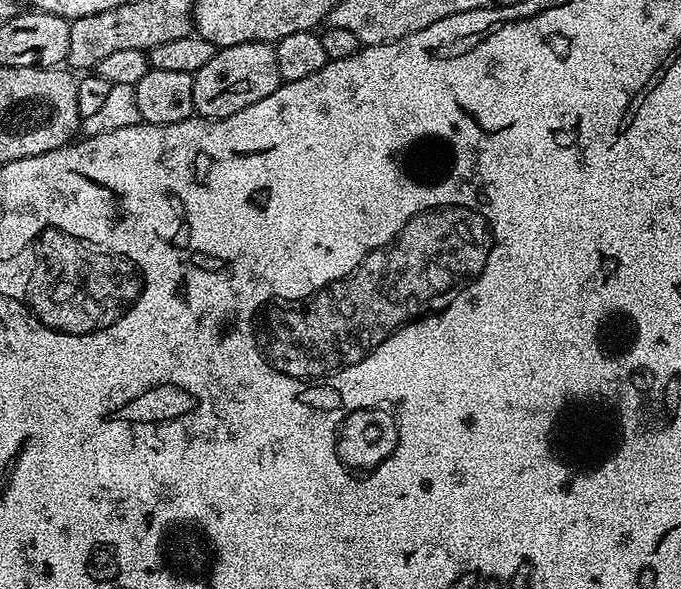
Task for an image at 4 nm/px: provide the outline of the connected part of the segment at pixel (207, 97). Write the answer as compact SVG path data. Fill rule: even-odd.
M242 42L238 46L217 50L214 58L206 62L206 66L202 66L202 70L194 73L192 81L195 115L205 120L224 120L228 116L238 114L238 110L246 110L246 106L254 106L254 102L262 102L262 98L274 94L274 90L278 90L282 83L275 47L262 42Z

